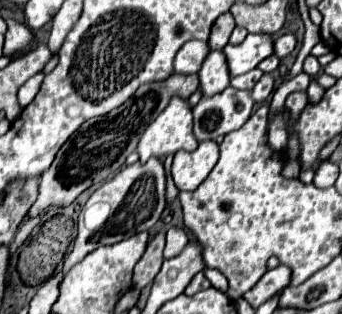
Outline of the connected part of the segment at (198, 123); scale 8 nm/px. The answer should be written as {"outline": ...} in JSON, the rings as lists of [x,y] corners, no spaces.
{"outline":[[[228,87],[212,97],[202,97],[194,107],[196,139],[218,139],[234,129],[240,129],[248,121],[252,107],[254,99],[250,97],[250,91],[238,91],[234,87]]]}

